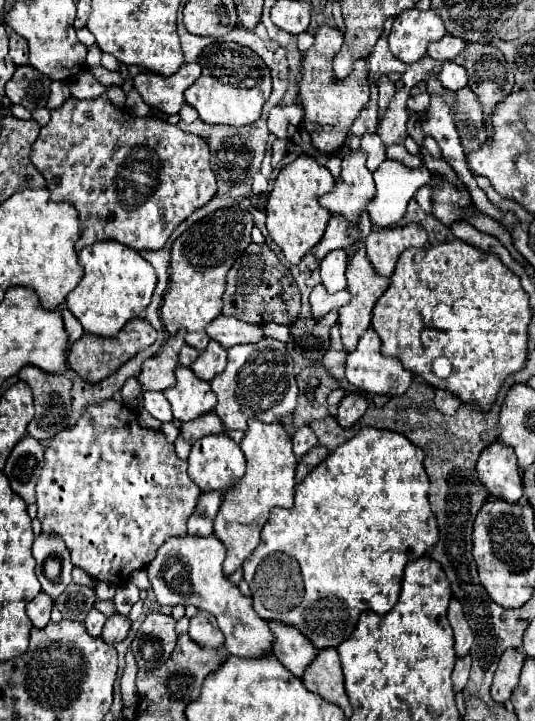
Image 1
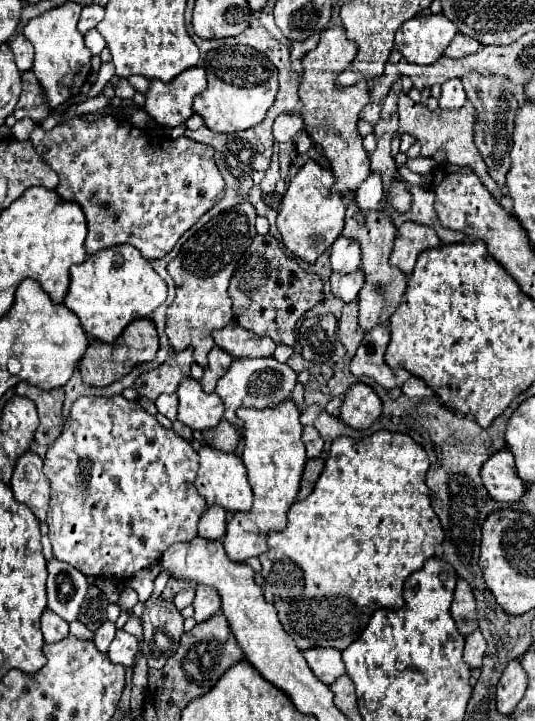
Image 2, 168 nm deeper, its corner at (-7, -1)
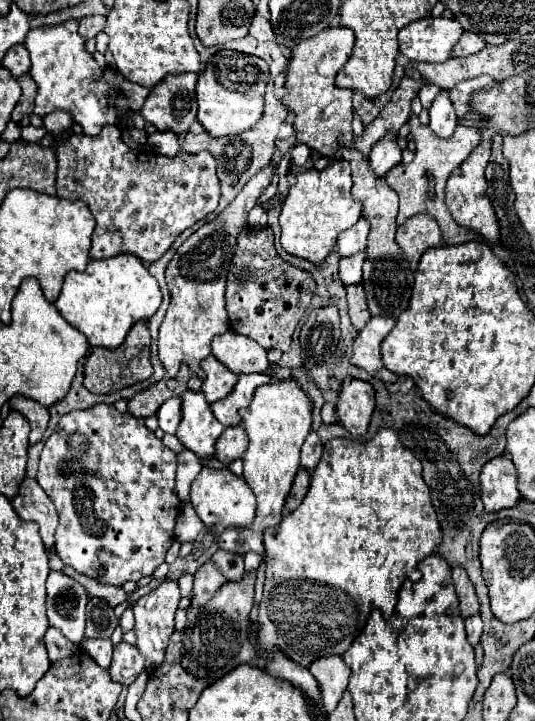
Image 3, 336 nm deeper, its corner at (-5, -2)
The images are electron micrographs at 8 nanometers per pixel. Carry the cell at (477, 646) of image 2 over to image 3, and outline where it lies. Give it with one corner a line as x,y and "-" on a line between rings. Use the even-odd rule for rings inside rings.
479,614
471,616
465,620
465,628
467,628
467,640
471,646
477,646
481,640
481,618

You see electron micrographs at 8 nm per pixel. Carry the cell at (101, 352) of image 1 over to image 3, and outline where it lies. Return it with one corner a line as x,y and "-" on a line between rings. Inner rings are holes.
137,322
129,334
125,336
123,344
115,350
109,348
91,348
91,354
85,362
83,368
83,384
91,390
91,392
99,392
99,394
107,394
119,388
125,388
133,382
141,382
147,380
153,374
153,366
151,366
151,358
149,358
149,346
151,346
151,336
149,336
149,328
145,322

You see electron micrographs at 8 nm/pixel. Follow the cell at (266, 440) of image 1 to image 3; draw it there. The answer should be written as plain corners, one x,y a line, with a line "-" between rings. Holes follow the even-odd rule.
285,380
285,382
275,382
275,384
267,384
267,386
259,386
253,394
253,402
245,408
245,410
239,410
239,416
243,420
243,428
247,432
247,438
249,438
249,446
243,454
243,464
245,464
245,480
249,484
249,488
253,490
253,494
257,496
257,514
255,514
255,520
253,524
245,526
245,528
227,528
221,532
217,544
219,548
227,550
227,552
235,552
235,554
247,554
247,552
255,552
261,556
262,561
257,570
257,578
255,583
255,598
254,605
261,601
263,596
263,586
265,581
265,548
263,548
263,532
269,528
269,526
279,526
281,524
281,518
283,518
283,506
285,506
285,498
289,496
291,492
291,484
293,484
293,478
299,470
299,450
301,450
301,444
305,440
305,436
311,432
311,406
309,406
309,400
307,400
307,394
297,386
295,380

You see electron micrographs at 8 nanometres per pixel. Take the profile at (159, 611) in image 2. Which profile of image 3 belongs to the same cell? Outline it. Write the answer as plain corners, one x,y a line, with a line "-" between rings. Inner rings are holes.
165,580
161,584
157,584
151,592
147,592
145,596
141,596
135,602
135,606
133,606
133,612
135,612
135,628
133,630
135,630
135,636
137,636
135,646
147,658
147,668
149,670
157,668
165,660
167,642
169,642
171,634
175,632
175,612
177,612
179,600
181,600
181,596
179,596
177,582

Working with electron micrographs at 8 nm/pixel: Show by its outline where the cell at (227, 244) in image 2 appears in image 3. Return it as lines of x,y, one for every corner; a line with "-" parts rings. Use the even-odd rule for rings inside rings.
269,166
255,174
233,198
233,202
217,214
215,220
203,224
177,248
177,258
169,262
165,278
171,292
171,302
159,328
159,356
169,376
177,376
181,362
185,362
189,364
193,374
203,378
199,362
211,354
213,336
229,330
229,320
225,312
225,282
235,252
235,242
237,236
247,228
247,214
257,204
263,188
271,182
271,176
273,170

